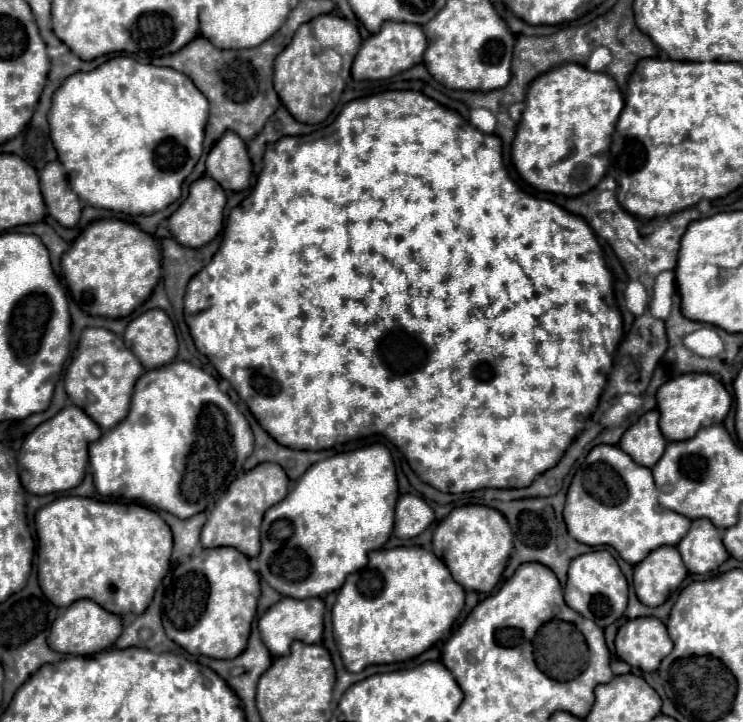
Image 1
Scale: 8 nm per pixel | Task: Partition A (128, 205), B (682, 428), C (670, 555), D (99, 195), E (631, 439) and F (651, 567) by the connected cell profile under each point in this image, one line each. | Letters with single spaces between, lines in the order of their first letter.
A D
B
C F
E

